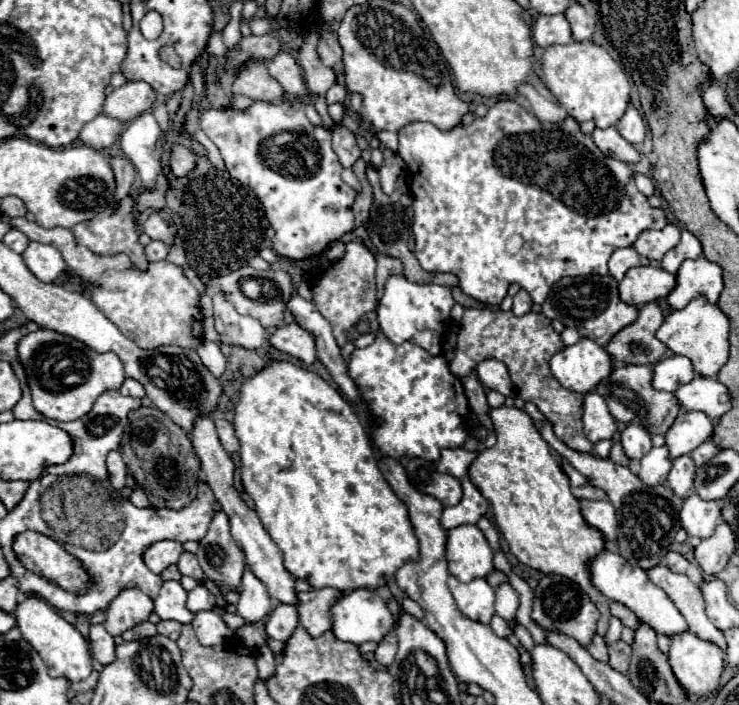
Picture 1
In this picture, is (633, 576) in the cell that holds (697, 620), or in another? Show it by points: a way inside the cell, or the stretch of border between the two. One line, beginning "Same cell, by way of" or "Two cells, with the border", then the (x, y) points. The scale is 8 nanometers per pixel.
Two cells, with the border (646, 570), (650, 581), (656, 587), (663, 589), (672, 600), (672, 603), (676, 605), (678, 611), (682, 613), (684, 619), (688, 622), (689, 632)

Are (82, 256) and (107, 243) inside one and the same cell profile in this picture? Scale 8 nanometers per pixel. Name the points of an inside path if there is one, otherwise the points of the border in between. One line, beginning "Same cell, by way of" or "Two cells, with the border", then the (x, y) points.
Two cells, with the border (72, 229), (75, 236), (79, 238), (79, 242), (87, 245), (96, 255), (127, 253), (128, 257), (139, 268)

